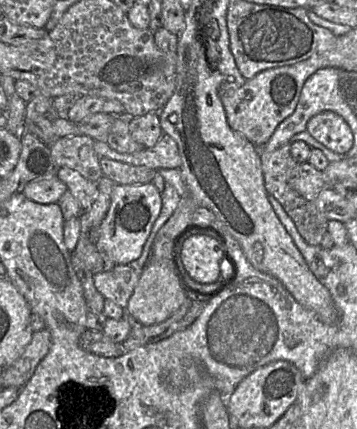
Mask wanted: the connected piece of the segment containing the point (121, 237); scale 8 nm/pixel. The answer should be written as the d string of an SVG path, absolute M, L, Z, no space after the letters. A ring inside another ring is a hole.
M153 182L115 184L111 203L99 228L99 242L116 265L127 265L138 259L162 207L161 193Z

